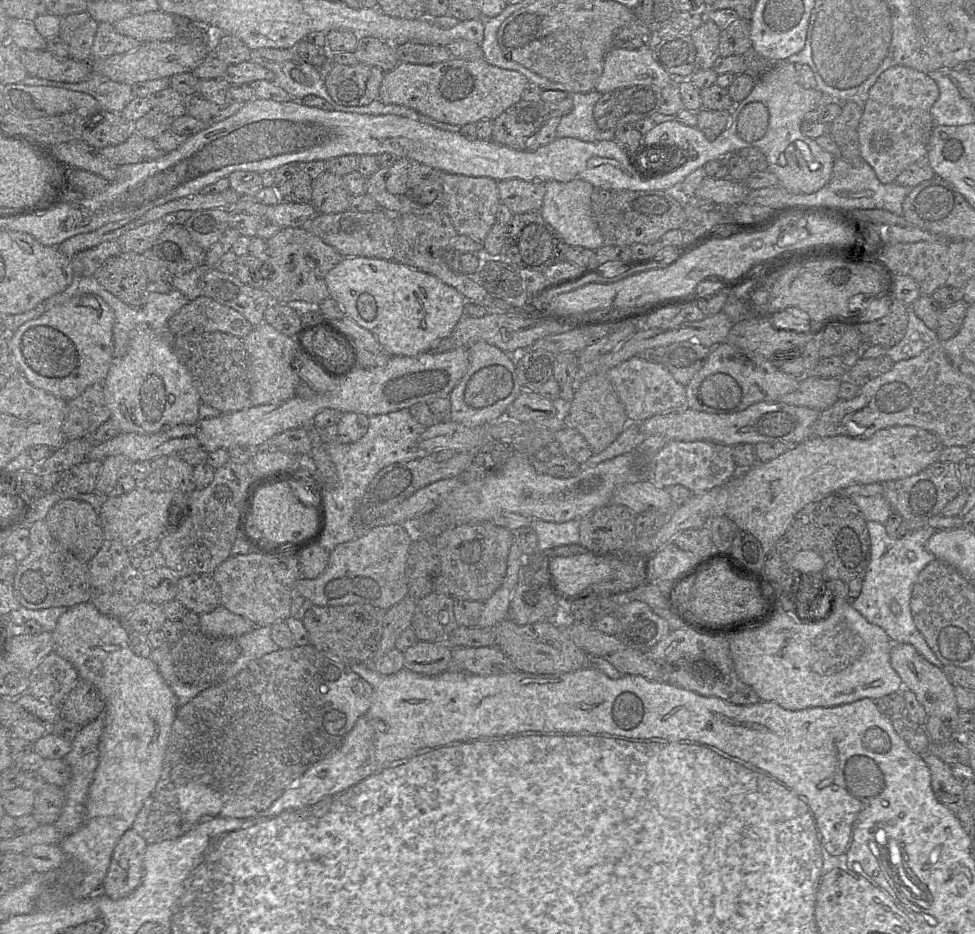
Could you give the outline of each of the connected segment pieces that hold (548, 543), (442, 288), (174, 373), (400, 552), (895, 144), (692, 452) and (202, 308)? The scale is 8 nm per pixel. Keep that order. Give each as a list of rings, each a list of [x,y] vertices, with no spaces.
[[[531,519],[531,527],[538,537],[538,552],[565,546],[572,542],[580,542],[579,519],[563,523]]]
[[[342,257],[326,275],[326,284],[330,297],[340,304],[346,317],[370,331],[393,356],[415,357],[428,352],[434,343],[450,337],[454,327],[465,316],[466,299],[455,288],[431,274],[392,260]]]
[[[145,323],[130,331],[126,353],[114,359],[103,383],[105,403],[111,417],[117,420],[121,433],[154,434],[178,424],[193,424],[199,420],[200,397],[189,370],[179,360],[173,347]]]
[[[390,524],[371,528],[364,535],[336,546],[330,551],[324,572],[316,578],[300,578],[292,590],[295,595],[303,596],[316,606],[360,603],[388,610],[409,595],[406,562],[413,541],[414,533],[408,525]]]
[[[893,66],[885,70],[872,85],[868,93],[868,99],[863,107],[862,116],[858,126],[858,138],[861,157],[873,168],[877,178],[883,184],[893,183],[896,177],[909,165],[916,163],[927,156],[930,136],[933,129],[931,108],[939,97],[939,88],[936,82],[927,73],[906,66]]]
[[[667,441],[654,458],[652,482],[659,488],[682,485],[696,494],[724,485],[736,473],[731,446],[707,441]]]
[[[200,295],[170,317],[168,328],[175,335],[224,332],[243,339],[253,326],[235,309]]]

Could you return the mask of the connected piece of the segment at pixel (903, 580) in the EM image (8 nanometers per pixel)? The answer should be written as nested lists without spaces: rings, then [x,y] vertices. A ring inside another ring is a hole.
[[[867,521],[871,540],[871,559],[860,595],[851,601],[868,622],[881,627],[893,644],[912,645],[927,661],[942,669],[944,665],[925,642],[914,624],[910,601],[914,584],[923,568],[936,557],[926,549],[928,539],[936,531],[930,526],[908,532],[900,539],[891,538],[884,524]]]

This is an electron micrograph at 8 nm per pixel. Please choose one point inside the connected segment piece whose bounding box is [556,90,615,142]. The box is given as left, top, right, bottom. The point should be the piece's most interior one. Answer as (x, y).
(580, 123)

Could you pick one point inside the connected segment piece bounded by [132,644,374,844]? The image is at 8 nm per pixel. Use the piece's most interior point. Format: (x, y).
(235, 748)

